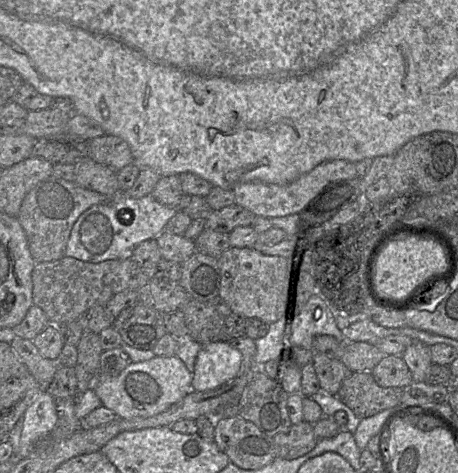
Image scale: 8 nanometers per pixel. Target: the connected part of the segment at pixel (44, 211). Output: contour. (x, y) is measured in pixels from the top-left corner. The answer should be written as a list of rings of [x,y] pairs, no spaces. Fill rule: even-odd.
[[[54,176],[36,185],[23,199],[17,216],[35,263],[64,258],[71,230],[79,216],[94,205],[108,202],[110,198]]]

